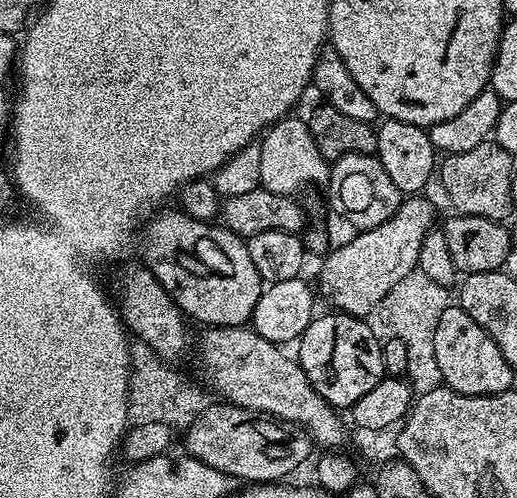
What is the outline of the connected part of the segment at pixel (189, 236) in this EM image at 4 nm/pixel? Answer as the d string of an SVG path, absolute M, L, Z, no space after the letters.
M162 210L157 213L145 225L146 237L141 237L140 248L142 244L142 257L140 257L141 263L146 267L152 275L160 282L160 286L164 286L164 290L169 296L176 302L176 306L185 314L191 321L199 320L202 326L213 326L215 328L237 328L239 326L245 325L247 321L251 319L256 310L256 302L262 297L262 290L264 287L264 282L260 278L260 274L256 270L255 264L252 263L252 254L248 254L248 246L246 245L246 240L241 236L237 236L234 232L229 232L226 227L218 222L207 222L205 220L197 220L192 218L181 210L175 210L175 212L166 212L167 210Z

